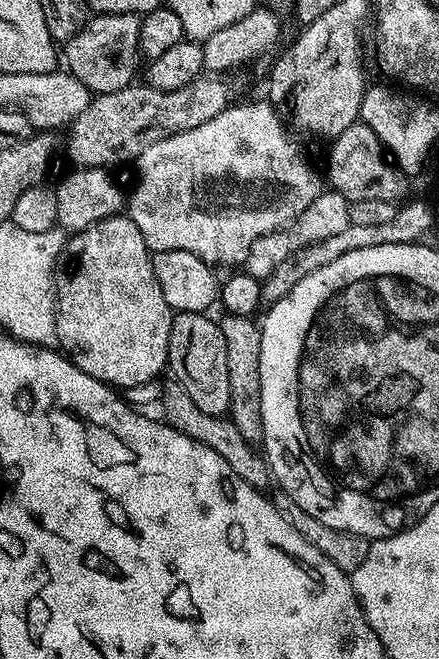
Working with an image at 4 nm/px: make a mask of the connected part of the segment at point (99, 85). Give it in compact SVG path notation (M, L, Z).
M99 14L91 17L88 25L85 23L76 35L67 41L68 64L67 71L72 73L82 86L86 86L93 94L103 94L122 90L133 83L138 76L136 60L140 56L140 21L141 17L134 14Z

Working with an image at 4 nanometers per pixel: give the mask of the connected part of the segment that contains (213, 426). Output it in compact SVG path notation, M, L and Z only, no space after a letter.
M175 382L164 384L163 404L163 419L173 428L206 446L210 446L210 450L222 454L222 458L226 458L226 462L230 462L230 470L234 470L234 474L238 474L238 478L242 478L250 486L261 490L267 489L267 484L270 484L270 469L267 459L245 440L236 423L227 415L204 414L202 410L198 410L198 405L190 398L190 394L186 394L184 387Z

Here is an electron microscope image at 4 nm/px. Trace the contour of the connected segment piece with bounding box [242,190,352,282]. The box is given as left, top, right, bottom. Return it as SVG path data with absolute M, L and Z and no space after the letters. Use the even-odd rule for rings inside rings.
M331 190L321 191L319 201L307 208L296 220L291 220L283 228L270 234L262 234L262 238L252 243L242 265L243 271L249 272L255 280L263 282L270 274L274 274L274 270L278 270L278 266L282 266L282 262L286 262L286 258L290 258L290 254L311 244L317 244L319 240L330 238L338 234L338 230L346 230L346 226L351 223L348 199Z

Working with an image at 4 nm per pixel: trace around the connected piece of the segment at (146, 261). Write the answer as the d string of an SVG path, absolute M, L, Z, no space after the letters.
M117 214L106 217L89 228L67 237L65 246L56 259L54 275L56 277L56 338L59 347L73 360L86 374L98 378L103 384L107 384L117 390L151 384L157 379L160 371L165 371L168 362L168 343L170 342L170 330L172 329L172 317L174 311L167 304L166 298L159 286L159 280L155 277L153 266L153 253L146 246L146 238L142 238L142 230L132 221L127 214Z

